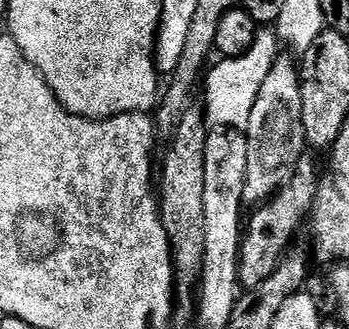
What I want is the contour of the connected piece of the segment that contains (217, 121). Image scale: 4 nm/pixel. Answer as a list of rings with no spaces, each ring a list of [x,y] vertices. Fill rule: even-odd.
[[[259,32],[256,43],[244,55],[227,57],[219,60],[219,65],[214,70],[211,68],[205,74],[204,85],[210,89],[223,89],[226,97],[218,97],[204,105],[206,123],[211,130],[245,130],[247,123],[252,119],[252,107],[256,107],[256,95],[260,95],[260,87],[264,87],[264,79],[268,79],[268,71],[278,61],[278,41],[273,37],[273,32]]]

